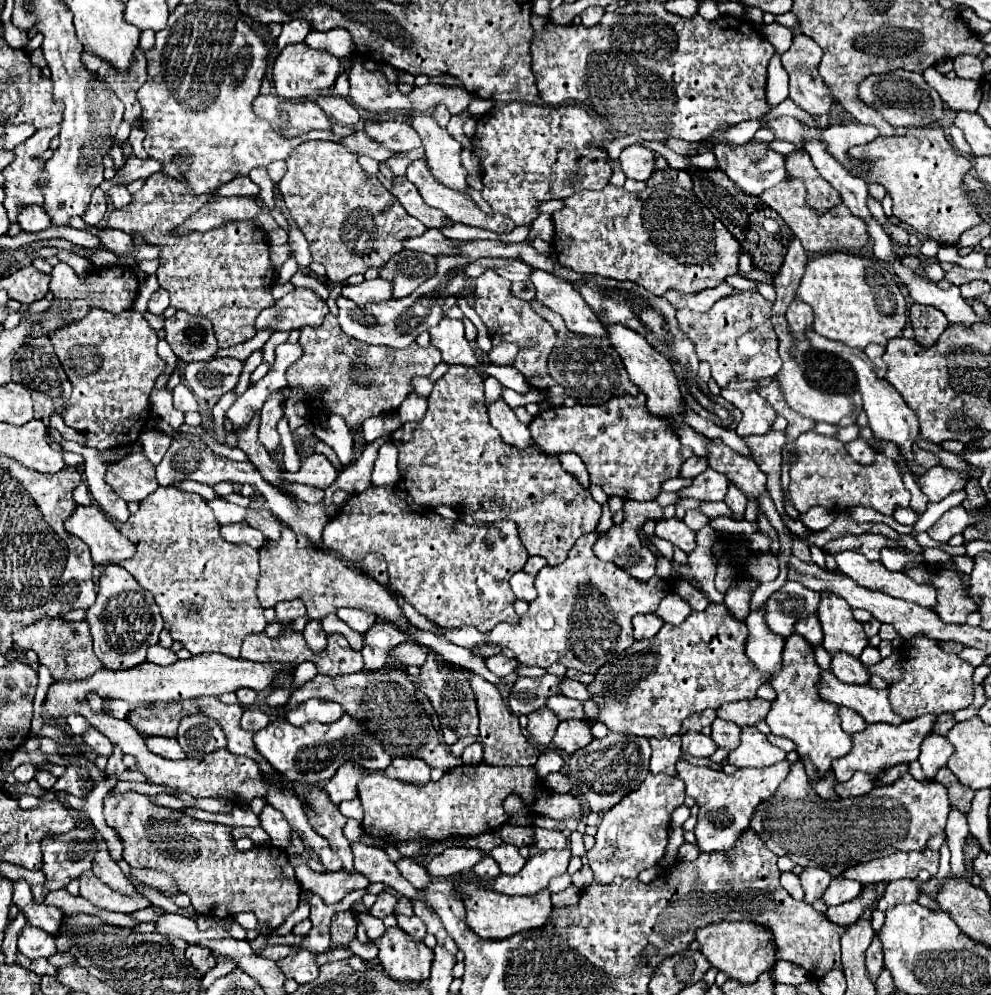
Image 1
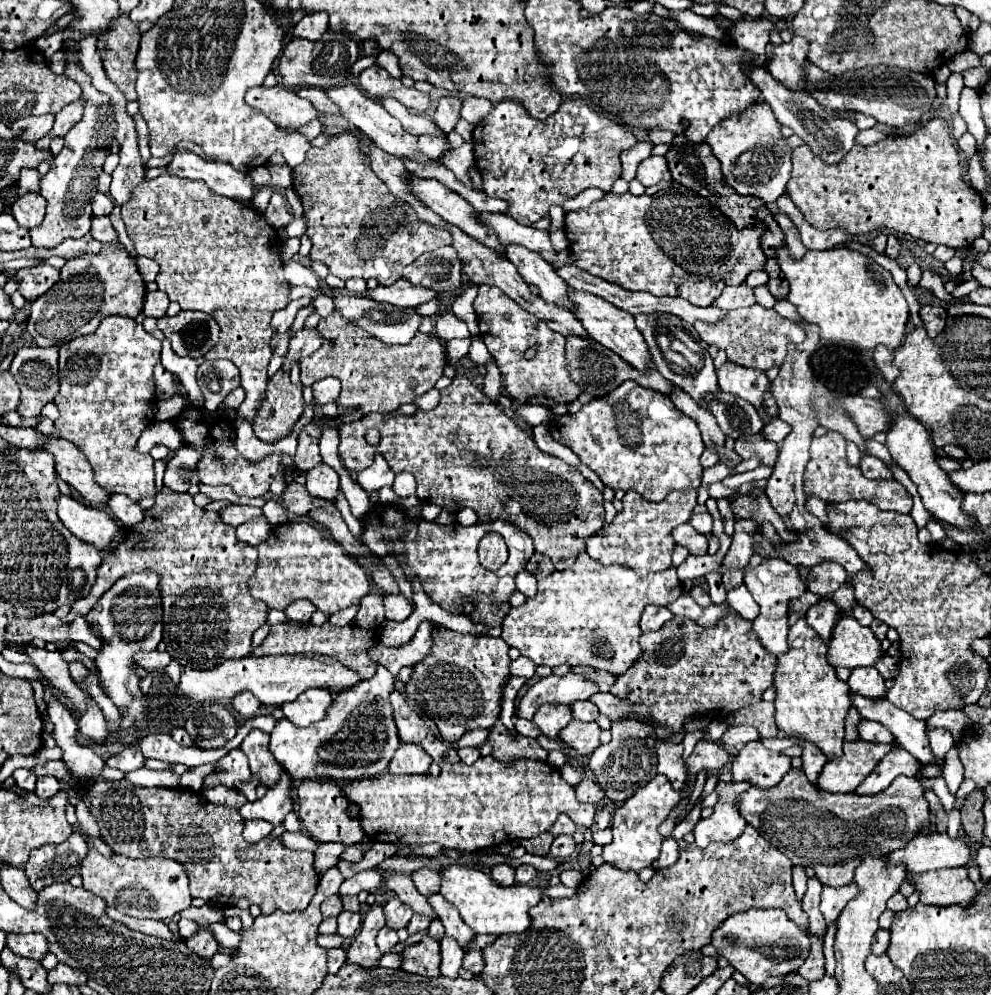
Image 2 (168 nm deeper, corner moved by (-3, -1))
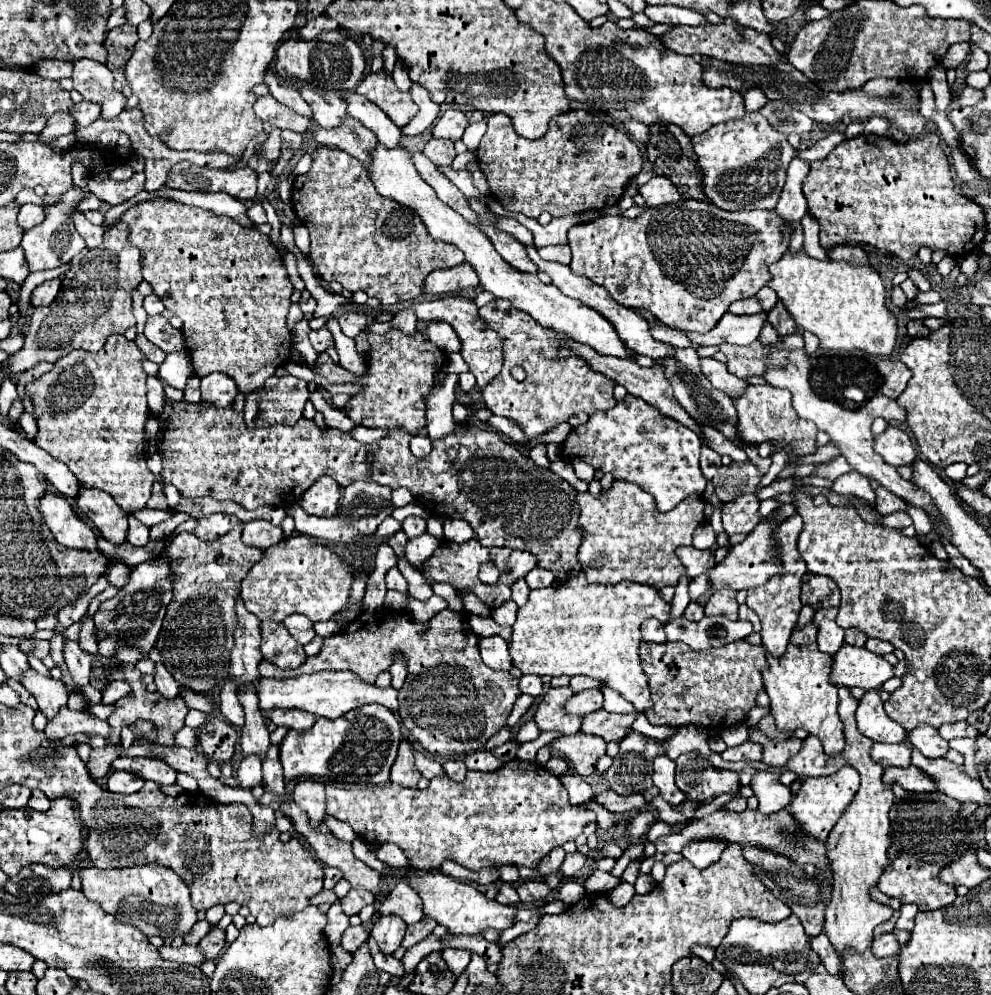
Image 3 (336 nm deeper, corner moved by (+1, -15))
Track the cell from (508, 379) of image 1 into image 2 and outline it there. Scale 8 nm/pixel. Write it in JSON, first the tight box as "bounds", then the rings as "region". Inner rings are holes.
{"bounds":[435,311,471,341],"region":[[[439,311],[435,317],[435,333],[443,341],[451,341],[457,337],[471,337],[465,321],[461,321],[453,311]]]}

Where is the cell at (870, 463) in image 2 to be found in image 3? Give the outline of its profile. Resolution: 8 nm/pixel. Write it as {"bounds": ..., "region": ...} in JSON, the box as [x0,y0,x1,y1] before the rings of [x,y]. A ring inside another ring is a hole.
{"bounds":[875,487,907,513],"region":[[[877,487],[875,489],[875,505],[879,513],[893,513],[893,511],[905,511],[907,503],[903,499],[899,499],[897,495],[893,495],[891,491],[885,491],[885,487]]]}

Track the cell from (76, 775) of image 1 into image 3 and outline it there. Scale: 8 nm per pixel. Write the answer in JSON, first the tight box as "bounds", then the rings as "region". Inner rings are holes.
{"bounds":[23,671,67,721],"region":[[[27,671],[23,677],[23,687],[37,699],[39,711],[43,711],[43,715],[51,721],[57,711],[67,703],[67,687],[63,685],[63,681],[55,681],[49,677],[39,675],[37,671]]]}

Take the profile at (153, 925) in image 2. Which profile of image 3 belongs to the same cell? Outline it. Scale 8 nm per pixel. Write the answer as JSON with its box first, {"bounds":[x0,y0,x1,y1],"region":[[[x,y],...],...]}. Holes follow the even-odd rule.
{"bounds":[157,945,203,967],"region":[[[161,945],[157,951],[159,951],[159,955],[161,955],[163,959],[169,959],[169,961],[189,963],[189,965],[197,965],[197,967],[203,963],[199,947],[191,947],[191,945],[181,945],[181,947]]]}

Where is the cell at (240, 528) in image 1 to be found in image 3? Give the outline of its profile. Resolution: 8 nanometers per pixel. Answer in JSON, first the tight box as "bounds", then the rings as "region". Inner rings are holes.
{"bounds":[241,519,283,549],"region":[[[255,519],[255,521],[245,523],[245,529],[243,529],[241,539],[249,547],[267,549],[273,543],[279,543],[283,539],[283,531],[281,531],[281,527],[275,527],[275,525],[267,523],[267,521]]]}

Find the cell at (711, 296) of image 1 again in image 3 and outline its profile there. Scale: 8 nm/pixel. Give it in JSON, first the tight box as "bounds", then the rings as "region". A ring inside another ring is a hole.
{"bounds":[729,297,761,315],"region":[[[749,297],[749,299],[739,299],[737,303],[731,303],[729,305],[729,313],[733,315],[755,315],[761,311],[761,305],[755,297]]]}

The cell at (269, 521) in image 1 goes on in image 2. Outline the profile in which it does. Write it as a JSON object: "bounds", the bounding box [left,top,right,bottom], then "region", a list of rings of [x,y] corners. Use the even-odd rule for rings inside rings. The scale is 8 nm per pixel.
{"bounds":[219,505,263,525],"region":[[[227,505],[223,511],[219,511],[221,521],[225,521],[227,525],[241,525],[247,523],[249,519],[257,519],[261,517],[263,511],[259,507],[249,507],[249,505]]]}

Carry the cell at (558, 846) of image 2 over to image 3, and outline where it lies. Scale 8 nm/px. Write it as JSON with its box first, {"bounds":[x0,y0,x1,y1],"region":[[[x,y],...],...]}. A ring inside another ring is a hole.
{"bounds":[559,853,585,877],"region":[[[567,853],[565,861],[559,867],[559,871],[565,877],[575,877],[579,873],[579,869],[583,867],[583,863],[585,863],[585,855],[581,855],[581,853]]]}

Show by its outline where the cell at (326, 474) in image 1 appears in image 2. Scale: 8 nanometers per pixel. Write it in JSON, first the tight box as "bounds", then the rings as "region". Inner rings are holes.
{"bounds":[305,463,339,501],"region":[[[321,463],[313,467],[309,473],[305,473],[305,477],[307,477],[305,487],[313,497],[335,501],[339,491],[339,473],[335,469]]]}

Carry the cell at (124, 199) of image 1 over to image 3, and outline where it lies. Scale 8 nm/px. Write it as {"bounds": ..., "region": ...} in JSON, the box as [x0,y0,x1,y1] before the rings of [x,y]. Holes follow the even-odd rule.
{"bounds":[71,59,127,119],"region":[[[75,59],[71,79],[85,101],[101,105],[103,119],[115,119],[125,109],[127,99],[113,89],[113,73],[107,65],[93,59]]]}

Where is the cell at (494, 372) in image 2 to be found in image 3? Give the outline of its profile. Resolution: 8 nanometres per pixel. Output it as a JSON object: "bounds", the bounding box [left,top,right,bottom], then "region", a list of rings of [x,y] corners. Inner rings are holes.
{"bounds":[409,297,501,389],"region":[[[445,297],[445,299],[435,299],[435,301],[411,301],[409,309],[417,315],[419,321],[429,321],[429,319],[441,319],[445,323],[449,323],[455,333],[459,335],[463,347],[461,347],[461,355],[469,365],[469,371],[477,377],[477,387],[483,389],[489,381],[493,381],[493,377],[501,371],[501,339],[499,335],[489,329],[485,325],[485,321],[477,315],[477,307],[471,299],[465,297]]]}

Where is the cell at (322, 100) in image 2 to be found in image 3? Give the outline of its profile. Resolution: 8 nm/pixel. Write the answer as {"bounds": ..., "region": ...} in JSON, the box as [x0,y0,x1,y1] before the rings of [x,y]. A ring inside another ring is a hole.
{"bounds":[265,69,313,117],"region":[[[271,69],[265,75],[265,85],[269,87],[271,95],[275,95],[283,105],[287,105],[289,109],[293,109],[295,113],[303,115],[303,117],[313,117],[311,107],[305,103],[305,99],[301,97],[299,91],[293,91],[293,85],[287,85],[287,81],[281,81],[281,77],[277,77]]]}

